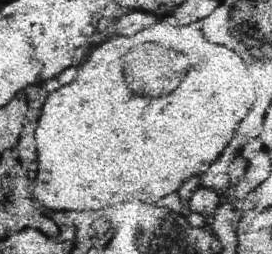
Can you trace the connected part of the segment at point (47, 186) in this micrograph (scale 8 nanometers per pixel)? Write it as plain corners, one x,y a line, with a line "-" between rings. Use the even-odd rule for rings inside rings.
192,23
192,25
186,25
186,27
168,27
168,25
154,25
152,29
146,29
146,31
140,31
138,35
134,37
122,37
116,36
108,39
93,48
88,59
82,64
81,69
76,75
76,79
66,85
66,87
58,87
56,91
52,91
44,103
44,109
42,109
42,117
38,121
38,127
34,131
34,137
36,137
36,149
38,149
38,165
40,165
40,171
36,175
36,181
32,185
32,195
36,201
40,201
46,209
50,211
96,211
100,207
106,207
106,205
114,205
114,203
122,203
122,201
130,201
132,197
136,197
138,193
144,191
144,201
146,203
154,203
154,201
160,201
164,195
168,193
176,193
184,181
188,181
190,177
194,175
202,175
206,173
206,169
218,159
218,155
226,149
226,145
232,141
238,125
244,121
244,117
248,115
248,111
252,109
256,101
256,85
252,81
252,77
248,75
242,59
230,51
228,47
224,45
216,45
216,43
210,43
206,41
204,33
202,33
202,27
198,23
-
144,43
154,43
162,49
174,49
178,51
186,61
188,61
188,73
186,77
182,79
182,83
178,85
178,89
170,95
170,97
162,97
162,99
150,99
150,97
144,97
144,95
138,95
134,91
130,91
130,87
126,85
126,79
124,79
124,61
126,61
126,55
130,53
132,47
136,45
144,45

